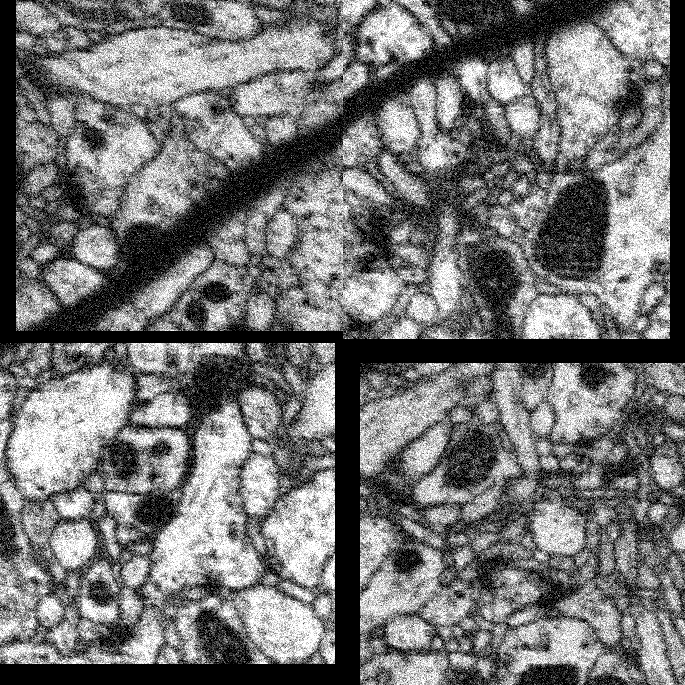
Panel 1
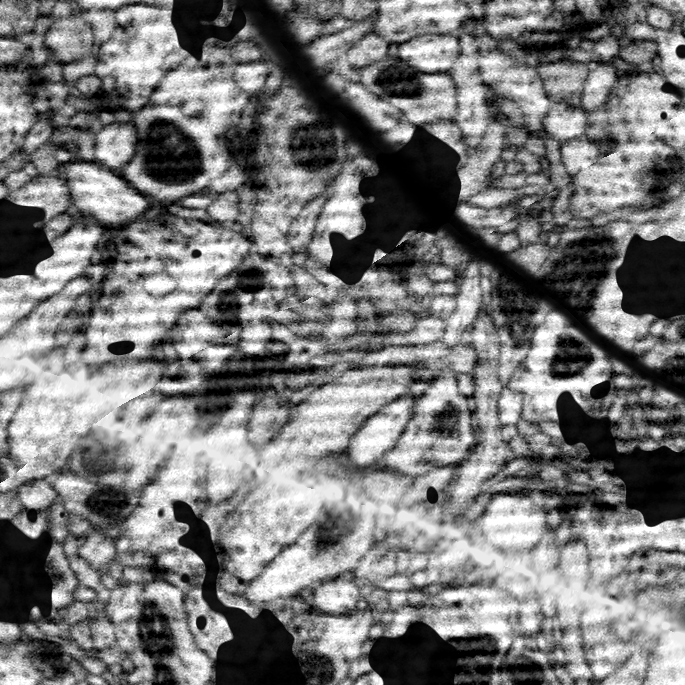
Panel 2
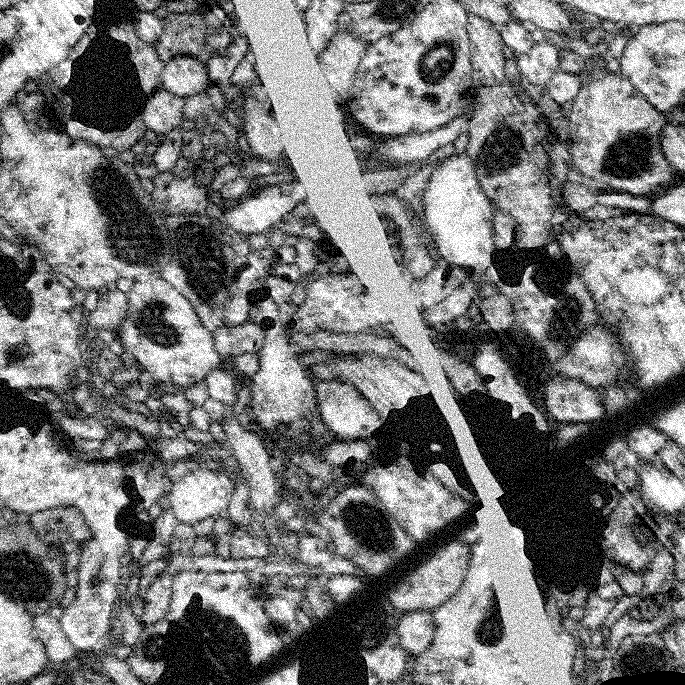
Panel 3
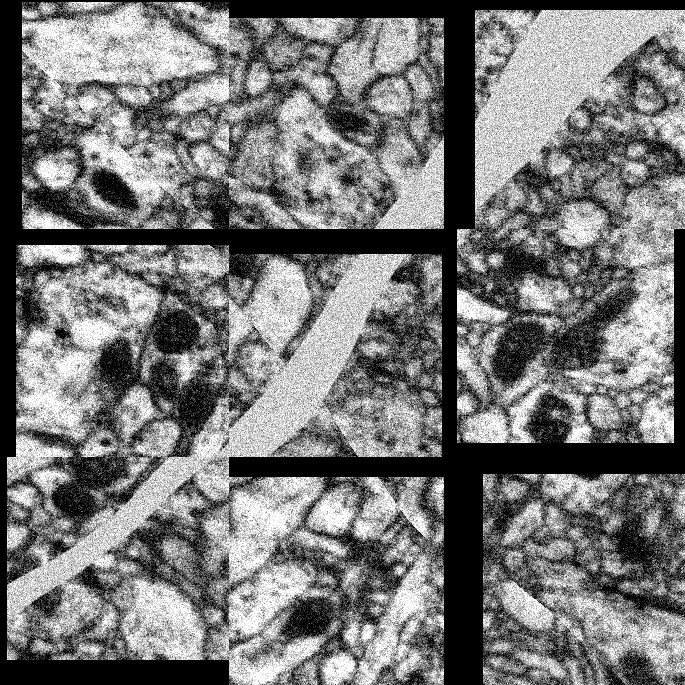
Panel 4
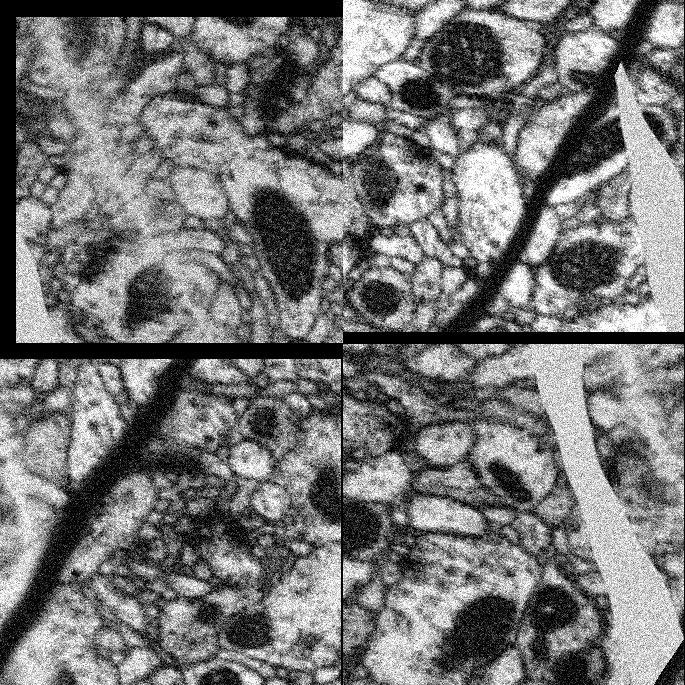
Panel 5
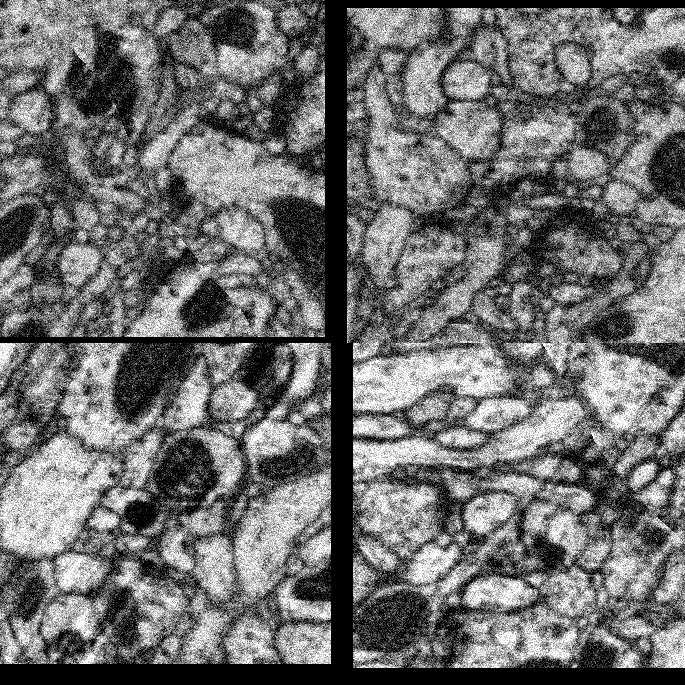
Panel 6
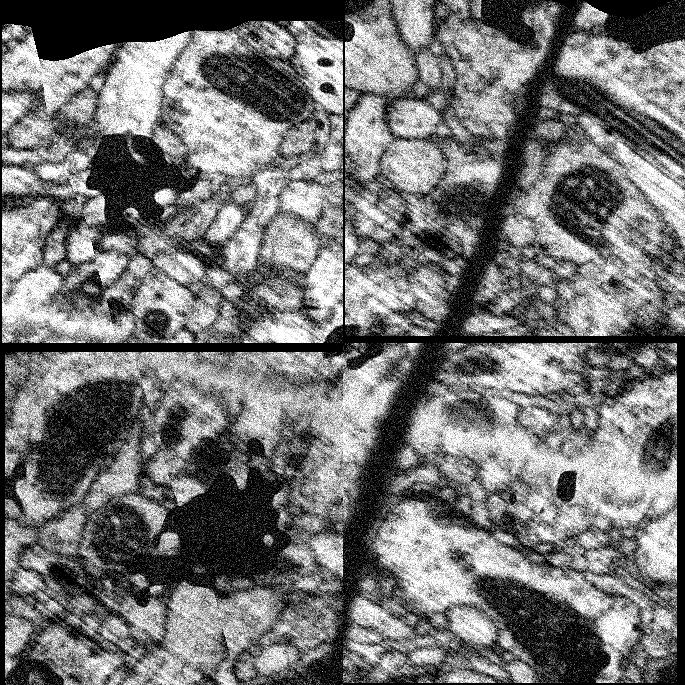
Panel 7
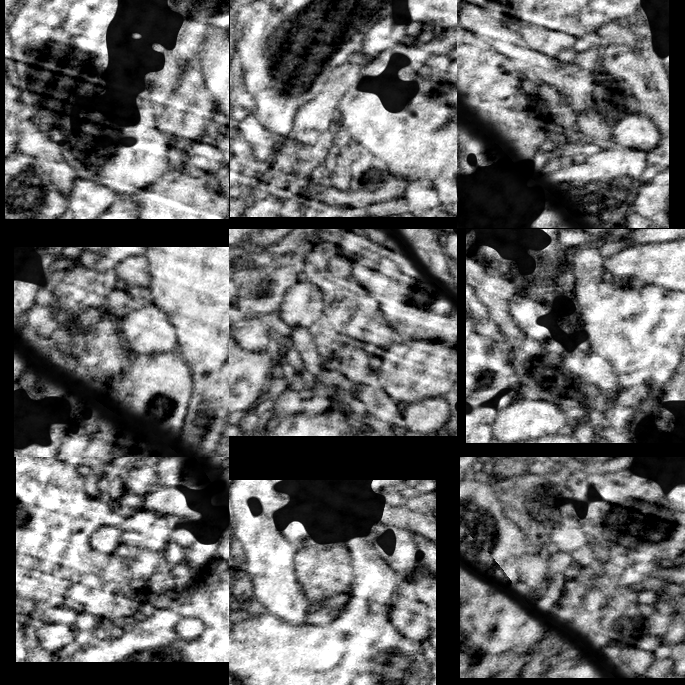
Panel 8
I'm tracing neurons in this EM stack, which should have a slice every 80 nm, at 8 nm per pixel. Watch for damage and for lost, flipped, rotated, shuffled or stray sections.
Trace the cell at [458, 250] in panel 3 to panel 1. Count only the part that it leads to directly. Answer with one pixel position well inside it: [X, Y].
[280, 232]

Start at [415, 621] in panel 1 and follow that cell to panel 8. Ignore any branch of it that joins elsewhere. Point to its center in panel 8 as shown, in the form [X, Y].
[302, 305]

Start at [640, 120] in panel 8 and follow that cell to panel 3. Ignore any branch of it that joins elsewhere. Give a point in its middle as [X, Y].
[569, 403]

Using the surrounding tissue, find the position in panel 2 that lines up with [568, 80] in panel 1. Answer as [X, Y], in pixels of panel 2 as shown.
[634, 127]

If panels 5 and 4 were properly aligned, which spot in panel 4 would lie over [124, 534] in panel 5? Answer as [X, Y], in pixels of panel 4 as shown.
[435, 314]

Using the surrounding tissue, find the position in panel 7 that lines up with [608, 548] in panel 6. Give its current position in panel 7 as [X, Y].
[210, 315]

